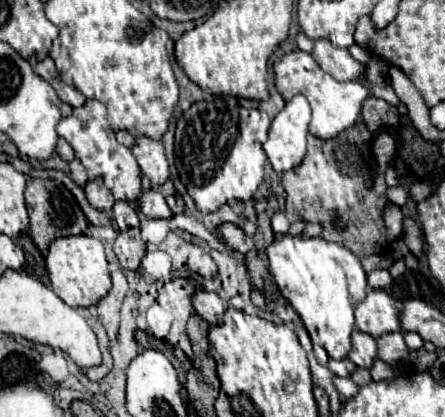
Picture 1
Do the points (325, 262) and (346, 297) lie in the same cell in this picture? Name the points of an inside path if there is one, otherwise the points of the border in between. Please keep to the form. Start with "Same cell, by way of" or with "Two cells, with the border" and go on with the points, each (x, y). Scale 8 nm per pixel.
Same cell, by way of (334, 287)

